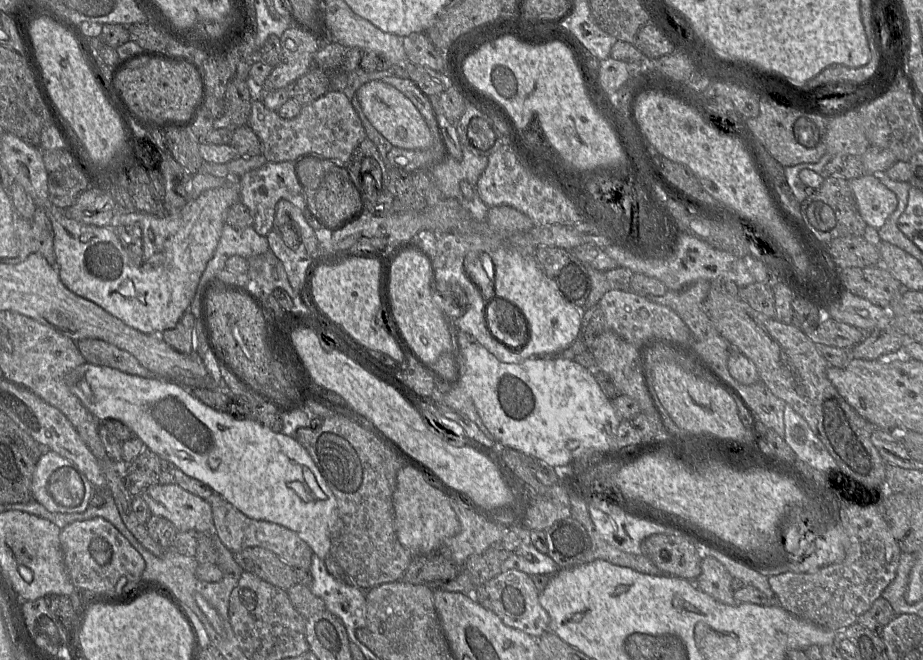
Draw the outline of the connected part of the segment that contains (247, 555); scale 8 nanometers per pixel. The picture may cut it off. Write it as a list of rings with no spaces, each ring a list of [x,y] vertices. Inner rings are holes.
[[[260,547],[245,548],[234,552],[233,558],[243,571],[284,591],[295,583],[293,568],[269,550]]]

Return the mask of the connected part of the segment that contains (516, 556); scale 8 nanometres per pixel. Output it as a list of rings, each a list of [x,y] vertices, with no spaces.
[[[522,542],[502,564],[502,572],[510,569],[528,575],[554,575],[560,568],[549,555],[539,552],[532,543]]]

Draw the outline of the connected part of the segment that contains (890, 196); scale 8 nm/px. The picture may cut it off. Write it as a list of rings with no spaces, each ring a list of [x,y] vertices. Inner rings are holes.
[[[863,174],[848,182],[863,220],[868,226],[881,228],[897,208],[896,194],[877,175]]]

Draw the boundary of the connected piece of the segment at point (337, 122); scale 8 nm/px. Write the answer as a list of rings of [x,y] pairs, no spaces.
[[[332,89],[303,105],[298,116],[292,119],[283,119],[277,112],[266,108],[260,94],[256,92],[247,125],[259,138],[263,157],[267,162],[275,163],[296,162],[304,154],[347,162],[357,145],[367,138],[361,120],[347,96]]]

